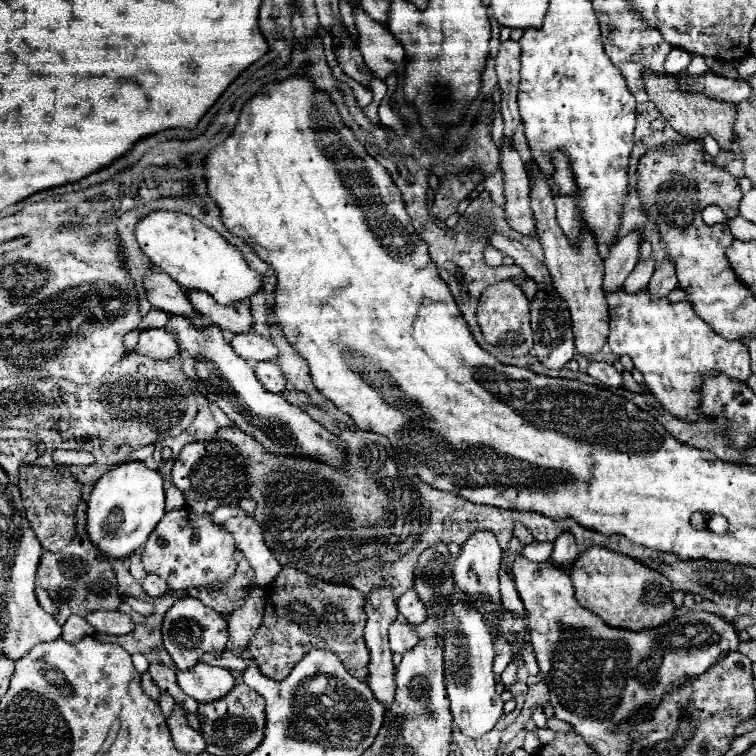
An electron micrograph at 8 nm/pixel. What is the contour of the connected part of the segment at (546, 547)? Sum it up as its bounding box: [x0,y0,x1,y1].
[521,542,553,562]

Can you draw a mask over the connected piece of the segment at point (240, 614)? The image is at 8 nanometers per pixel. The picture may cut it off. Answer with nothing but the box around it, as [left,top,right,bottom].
[229,588,265,656]

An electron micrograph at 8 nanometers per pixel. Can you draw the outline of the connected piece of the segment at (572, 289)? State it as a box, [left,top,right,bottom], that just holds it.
[531,164,609,358]

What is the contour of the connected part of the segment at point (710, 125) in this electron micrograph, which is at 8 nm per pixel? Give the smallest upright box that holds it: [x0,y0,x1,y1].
[645,74,737,152]

